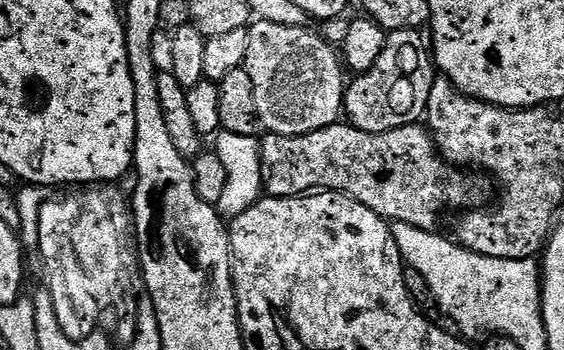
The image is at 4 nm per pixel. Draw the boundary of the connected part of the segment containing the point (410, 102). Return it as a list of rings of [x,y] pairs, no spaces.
[[[417,29],[388,33],[388,41],[370,70],[359,73],[347,85],[343,115],[347,123],[367,132],[389,132],[407,124],[420,124],[428,110],[432,83],[438,79],[434,56]]]

